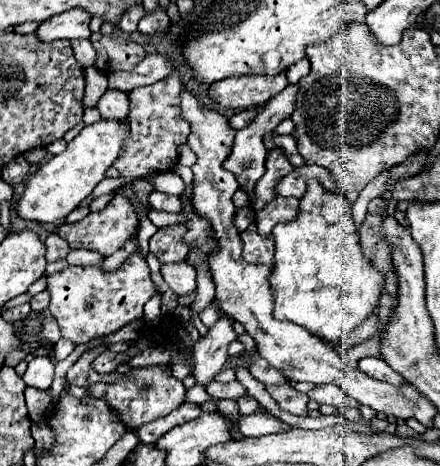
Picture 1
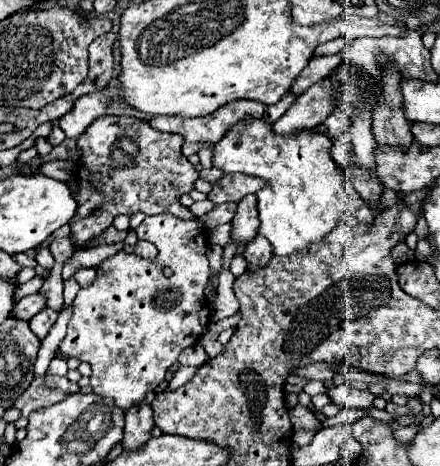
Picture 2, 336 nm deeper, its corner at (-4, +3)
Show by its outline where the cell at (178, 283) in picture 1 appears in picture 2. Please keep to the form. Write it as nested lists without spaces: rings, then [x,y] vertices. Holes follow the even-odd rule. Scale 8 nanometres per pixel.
[[[138,240],[138,244],[136,244],[136,254],[142,256],[142,258],[156,258],[158,250],[156,250],[154,244],[150,244],[150,242],[146,242],[146,240]]]

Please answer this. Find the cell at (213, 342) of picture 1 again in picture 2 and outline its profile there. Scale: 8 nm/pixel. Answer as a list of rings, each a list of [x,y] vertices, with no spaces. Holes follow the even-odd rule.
[[[256,236],[246,244],[244,258],[248,260],[248,270],[258,270],[272,258],[272,246],[268,244],[268,240],[264,240],[264,236]]]

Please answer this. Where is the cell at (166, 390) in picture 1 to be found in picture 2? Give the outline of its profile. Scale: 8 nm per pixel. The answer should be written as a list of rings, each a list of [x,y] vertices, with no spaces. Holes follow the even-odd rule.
[[[172,214],[146,216],[136,228],[136,236],[152,242],[158,248],[158,256],[154,260],[144,260],[136,254],[118,252],[116,256],[104,260],[98,268],[96,282],[82,288],[74,298],[74,316],[68,324],[66,338],[60,342],[64,356],[74,356],[90,364],[94,392],[98,396],[114,398],[122,410],[128,410],[132,404],[144,400],[144,396],[164,380],[166,370],[178,360],[184,348],[196,344],[210,320],[208,304],[204,300],[204,286],[210,276],[206,258],[208,234],[200,228],[198,220],[182,220]],[[164,268],[170,268],[172,274],[166,276]]]

